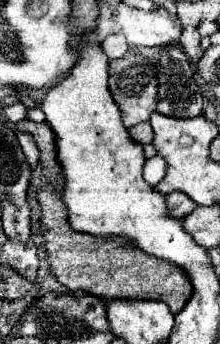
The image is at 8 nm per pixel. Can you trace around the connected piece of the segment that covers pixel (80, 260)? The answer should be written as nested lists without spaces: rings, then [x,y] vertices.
[[[19,121],[19,129],[29,131],[35,137],[35,143],[41,151],[39,159],[47,171],[45,187],[39,191],[41,201],[41,229],[45,239],[47,257],[51,261],[51,271],[59,283],[63,283],[69,291],[87,291],[101,299],[157,299],[169,305],[173,313],[179,313],[193,295],[193,285],[189,275],[175,263],[167,259],[159,259],[147,255],[139,247],[135,247],[125,237],[95,237],[89,233],[79,233],[69,225],[69,211],[61,199],[63,191],[59,189],[59,161],[55,147],[55,133],[47,123],[35,121]]]

